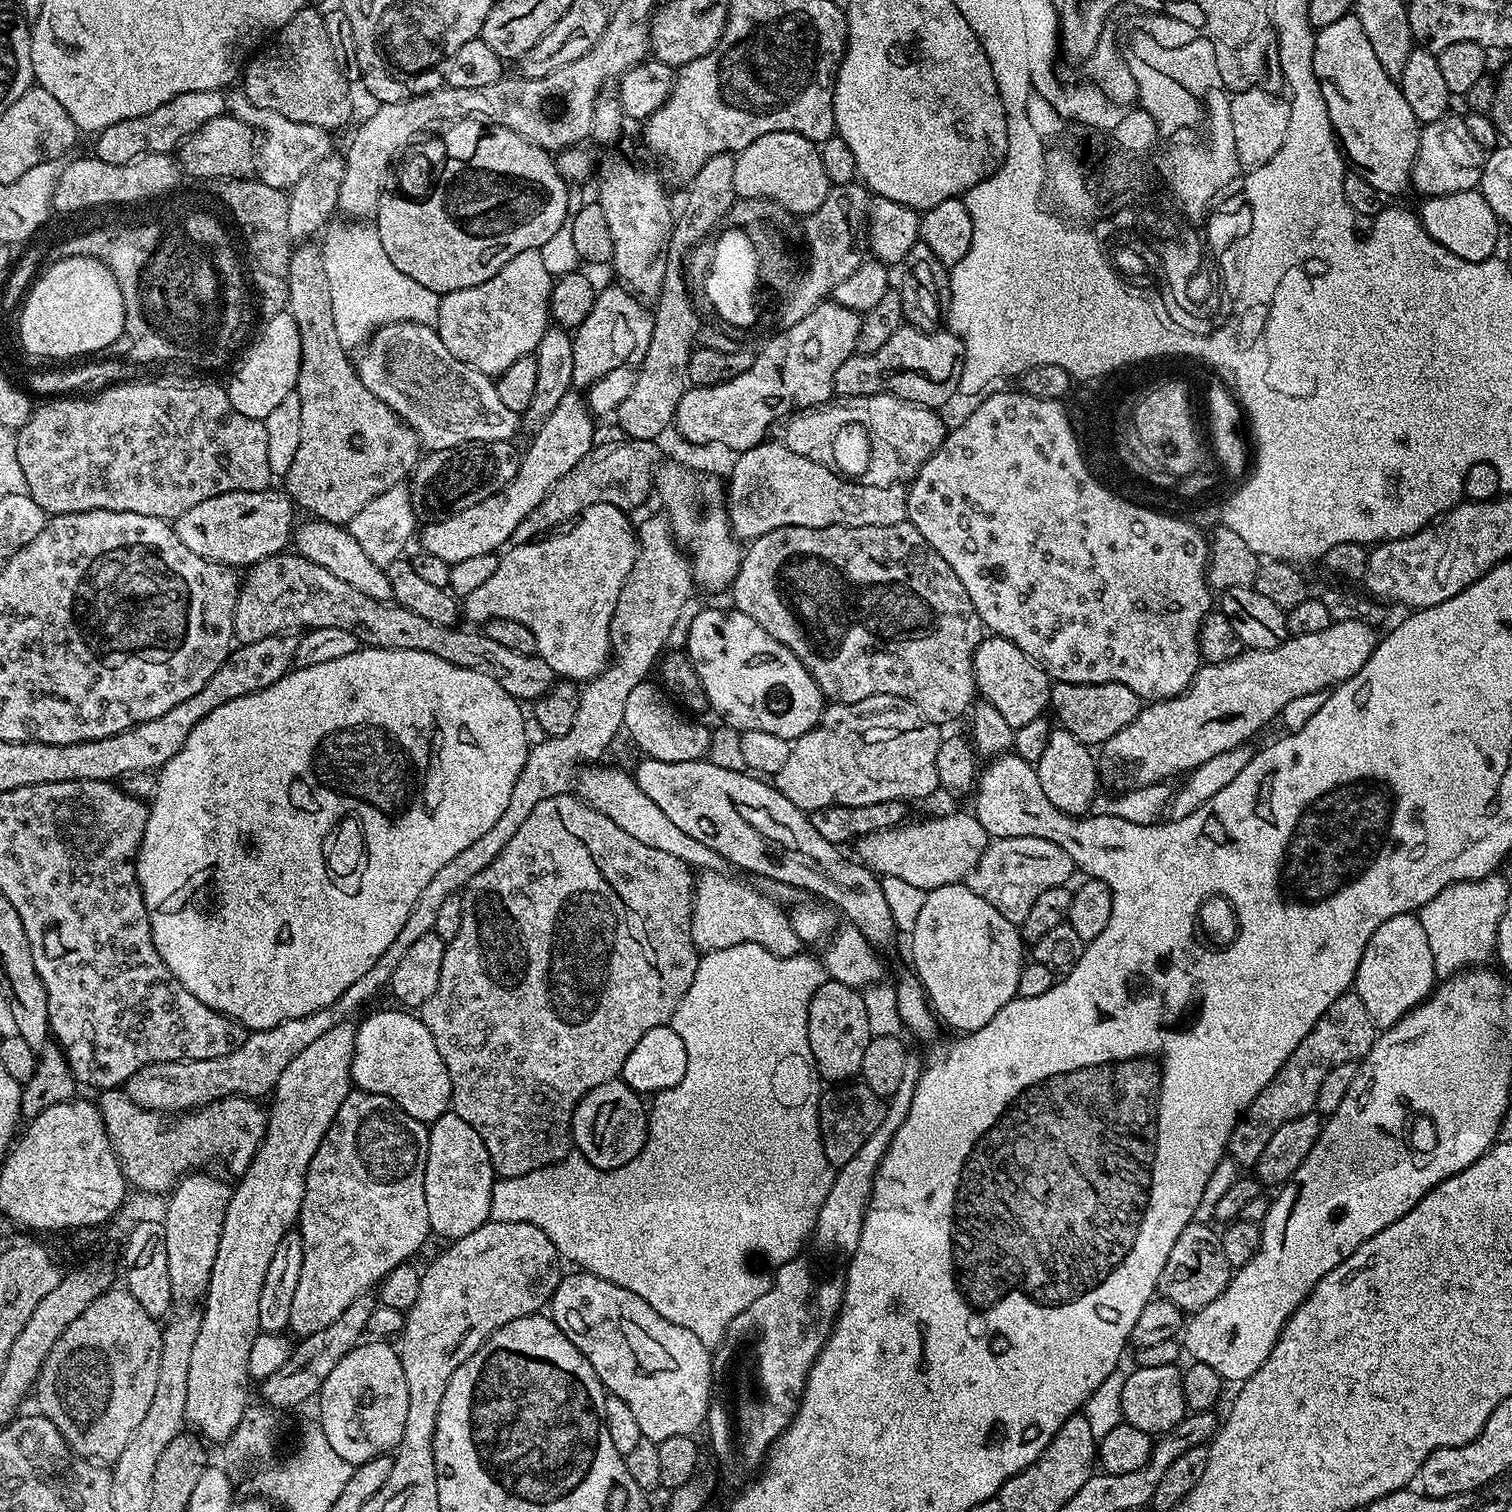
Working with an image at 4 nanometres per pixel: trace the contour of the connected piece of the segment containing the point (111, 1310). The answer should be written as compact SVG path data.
M113 1286L104 1292L54 1342L50 1354L34 1385L39 1415L46 1417L62 1434L73 1454L93 1462L114 1462L126 1442L138 1430L150 1402L154 1399L154 1382L158 1382L158 1358L162 1354L162 1328L138 1306L137 1300L123 1287Z

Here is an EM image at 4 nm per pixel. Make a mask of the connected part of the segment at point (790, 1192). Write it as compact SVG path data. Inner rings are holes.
M757 944L726 946L722 950L703 953L694 970L694 982L690 990L682 994L682 1002L678 1002L678 1010L674 1010L670 1021L671 1035L682 1038L682 1043L686 1046L686 1075L682 1077L682 1082L678 1082L678 1086L657 1092L651 1097L652 1104L650 1100L647 1109L648 1137L642 1151L633 1160L617 1168L596 1168L585 1156L569 1154L550 1166L530 1170L530 1174L497 1179L490 1194L491 1219L538 1226L538 1230L542 1230L542 1234L554 1242L557 1252L567 1263L569 1260L570 1263L577 1264L577 1269L598 1278L606 1278L614 1282L614 1286L630 1290L630 1294L638 1294L638 1298L650 1302L650 1306L654 1306L654 1310L658 1310L666 1322L674 1322L674 1326L686 1326L686 1330L698 1334L707 1348L717 1348L730 1322L734 1322L734 1318L738 1318L738 1314L750 1306L750 1302L762 1298L762 1294L772 1288L776 1269L801 1255L800 1247L807 1236L809 1239L813 1235L818 1210L822 1202L826 1202L826 1194L830 1194L830 1186L836 1177L832 1163L826 1158L826 1150L822 1150L822 1081L816 1070L808 1037L810 998L814 998L814 990L824 984L826 976L819 959L811 960L804 955L779 956Z

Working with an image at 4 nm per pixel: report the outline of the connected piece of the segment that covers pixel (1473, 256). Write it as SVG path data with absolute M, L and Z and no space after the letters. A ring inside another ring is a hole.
M1478 190L1470 192L1459 192L1458 194L1446 194L1445 196L1430 196L1423 201L1424 205L1418 209L1420 224L1425 228L1426 234L1435 242L1441 243L1450 253L1456 254L1458 258L1468 259L1470 262L1482 262L1493 259L1492 252L1502 240L1502 221L1490 210L1490 202Z

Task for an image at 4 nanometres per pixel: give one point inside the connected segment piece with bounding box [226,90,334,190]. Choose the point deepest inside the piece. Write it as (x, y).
(286, 149)

